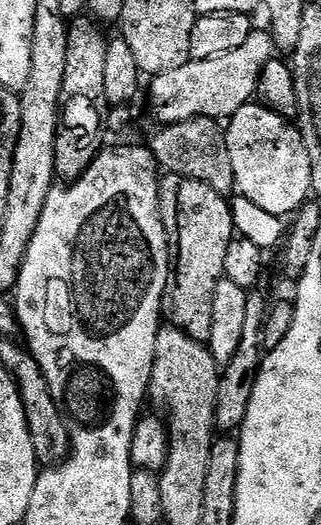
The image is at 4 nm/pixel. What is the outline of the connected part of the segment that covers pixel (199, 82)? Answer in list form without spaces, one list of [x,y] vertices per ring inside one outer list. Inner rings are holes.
[[[252,30],[245,46],[229,54],[208,60],[191,60],[181,70],[154,77],[151,83],[151,112],[160,125],[176,124],[193,118],[208,116],[210,120],[229,118],[241,106],[252,103],[259,90],[259,79],[265,66],[276,55],[275,41],[270,31]]]

